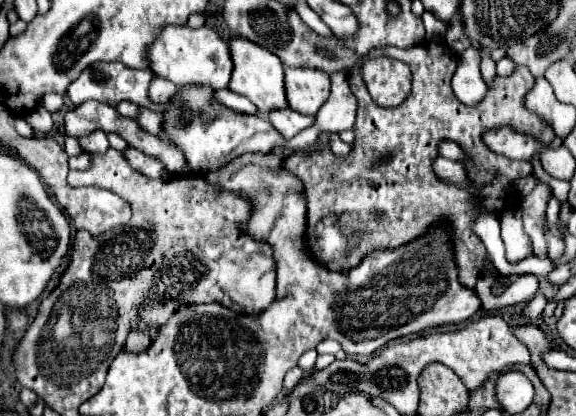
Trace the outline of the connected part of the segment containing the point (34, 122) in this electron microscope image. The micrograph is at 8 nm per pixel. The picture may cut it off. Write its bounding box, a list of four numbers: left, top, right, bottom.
[25,105,53,133]

